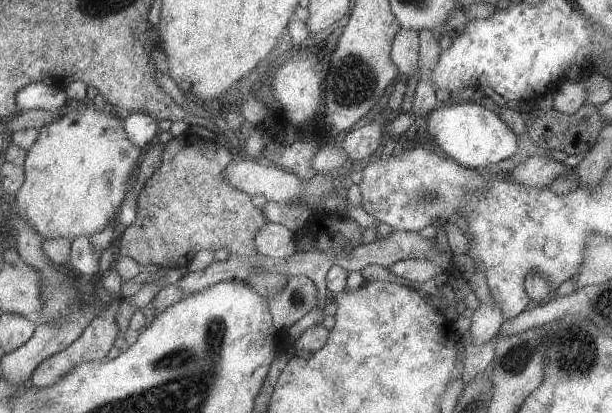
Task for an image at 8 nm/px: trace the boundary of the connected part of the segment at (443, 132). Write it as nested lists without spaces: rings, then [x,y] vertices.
[[[465,102],[447,104],[436,109],[427,121],[426,140],[431,141],[449,158],[453,158],[466,168],[487,168],[503,159],[513,157],[522,150],[522,139],[511,131],[511,127],[493,113],[489,104]]]

